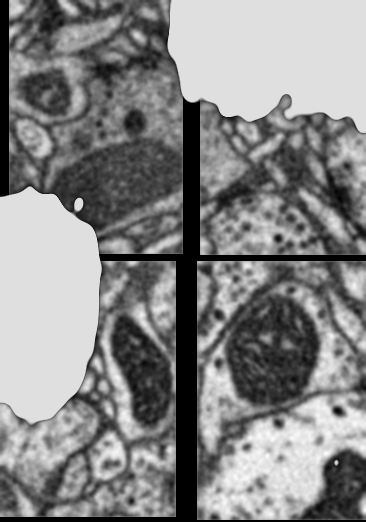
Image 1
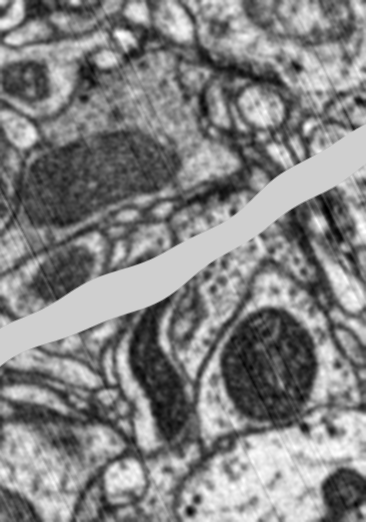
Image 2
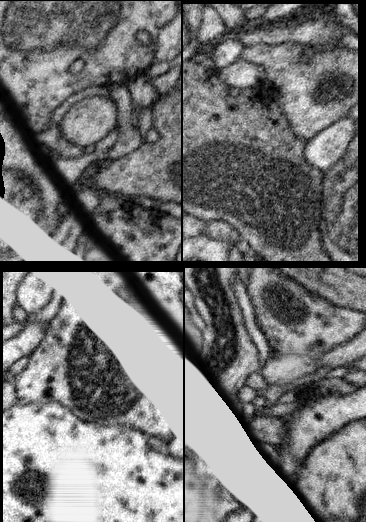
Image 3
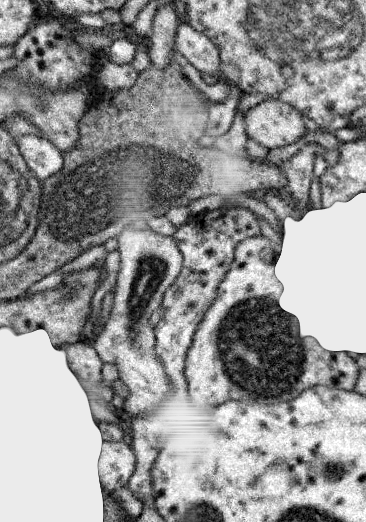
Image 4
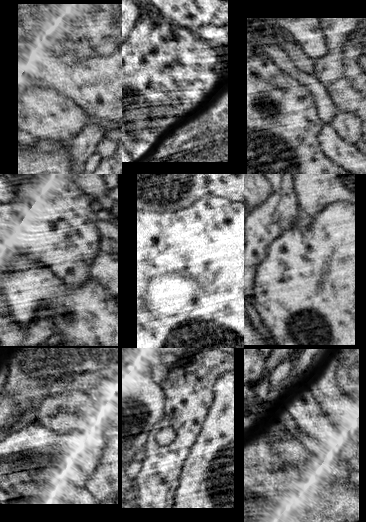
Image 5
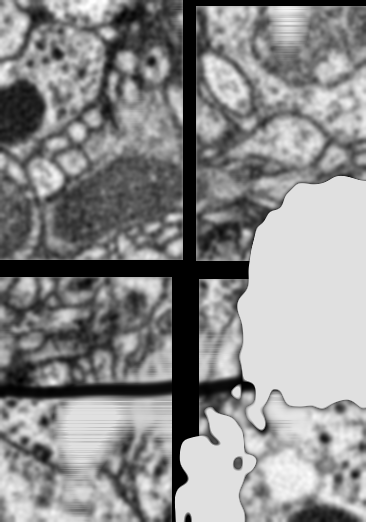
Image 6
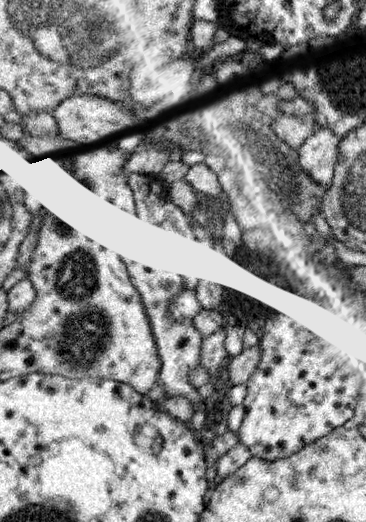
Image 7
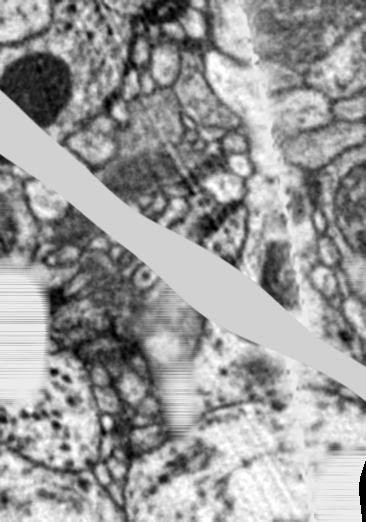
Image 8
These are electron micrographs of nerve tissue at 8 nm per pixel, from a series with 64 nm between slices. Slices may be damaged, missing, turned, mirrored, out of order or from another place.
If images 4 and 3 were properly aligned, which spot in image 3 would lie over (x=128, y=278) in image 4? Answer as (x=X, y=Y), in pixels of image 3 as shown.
(x=232, y=286)

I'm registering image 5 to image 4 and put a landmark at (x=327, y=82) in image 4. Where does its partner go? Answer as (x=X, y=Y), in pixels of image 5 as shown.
(x=101, y=73)

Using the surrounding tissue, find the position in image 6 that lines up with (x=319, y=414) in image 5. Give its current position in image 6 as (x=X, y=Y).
(x=236, y=83)

